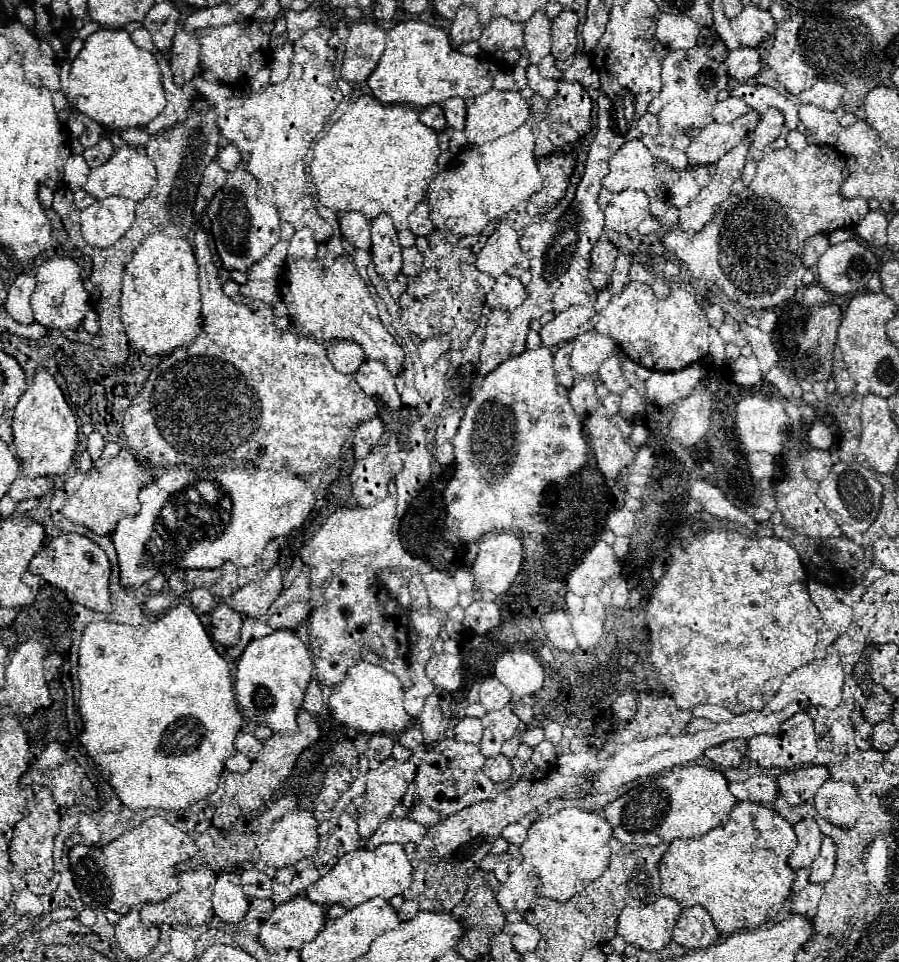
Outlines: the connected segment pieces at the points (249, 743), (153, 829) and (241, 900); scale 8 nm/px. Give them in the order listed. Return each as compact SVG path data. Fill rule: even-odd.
M238 732L238 736L234 738L234 744L238 748L238 752L246 754L250 760L256 760L260 756L262 744L254 734L246 734L246 732Z
M154 816L148 818L144 822L140 822L136 828L126 830L124 834L120 834L116 840L112 840L106 846L82 846L76 844L70 848L68 852L68 868L72 872L72 882L74 886L80 890L80 898L84 904L92 906L92 908L108 908L120 914L126 914L130 908L140 908L144 902L150 900L164 900L166 896L174 894L180 890L178 884L178 864L196 856L198 848L192 836L184 834L180 828L176 828L174 824L170 824L164 816Z
M218 874L212 886L212 908L216 916L226 922L238 922L250 908L250 900L242 892L242 884L238 874Z

